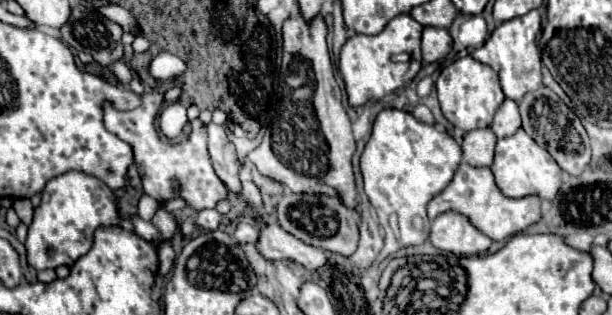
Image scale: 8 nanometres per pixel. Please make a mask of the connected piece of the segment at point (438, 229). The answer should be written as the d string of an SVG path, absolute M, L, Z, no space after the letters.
M454 212L440 214L432 220L430 242L438 250L446 250L456 256L484 254L492 244L492 240L476 230L466 216Z

